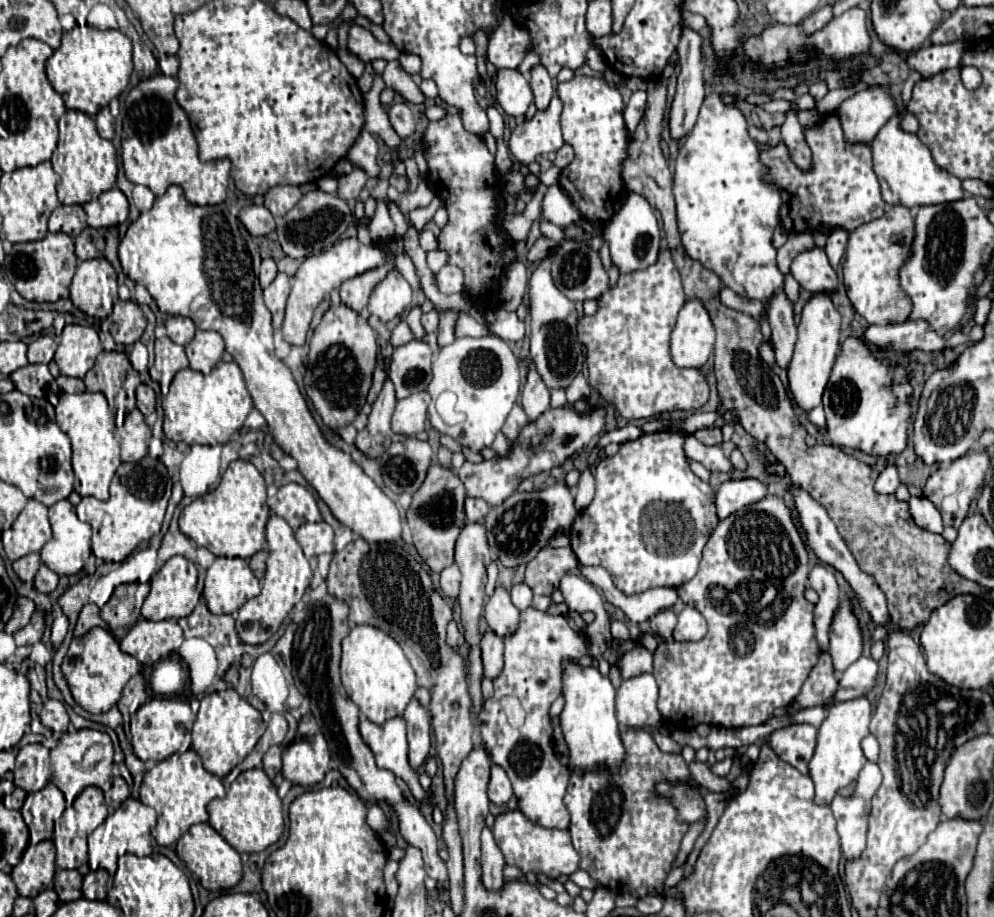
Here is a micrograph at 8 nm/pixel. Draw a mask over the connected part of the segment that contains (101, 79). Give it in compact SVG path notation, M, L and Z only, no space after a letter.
M90 25L64 31L62 45L46 61L48 81L62 95L66 107L88 115L96 115L128 87L132 69L132 41L120 31L100 31Z

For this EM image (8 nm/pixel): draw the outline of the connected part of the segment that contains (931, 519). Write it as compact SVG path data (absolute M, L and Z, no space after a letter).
M910 497L910 513L914 521L932 533L942 533L940 511L926 497Z

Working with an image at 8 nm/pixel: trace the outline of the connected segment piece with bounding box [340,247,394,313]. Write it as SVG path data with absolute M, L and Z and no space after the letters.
M382 247L382 249L386 253L386 259L384 259L384 263L380 267L364 271L362 275L356 275L356 277L352 277L352 279L348 279L348 281L344 281L340 285L342 303L356 309L358 313L362 313L366 309L368 297L372 293L372 285L376 285L376 281L382 281L386 277L388 269L394 267L394 255L390 253L390 249L388 247Z

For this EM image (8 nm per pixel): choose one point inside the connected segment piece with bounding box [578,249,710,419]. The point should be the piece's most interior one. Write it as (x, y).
(626, 342)

